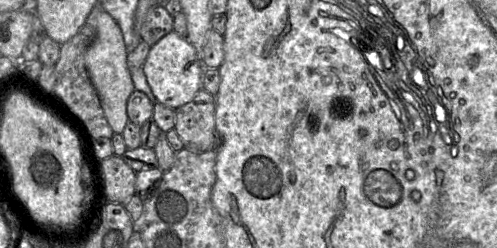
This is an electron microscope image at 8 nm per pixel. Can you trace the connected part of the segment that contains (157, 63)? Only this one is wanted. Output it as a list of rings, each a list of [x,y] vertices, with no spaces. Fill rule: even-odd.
[[[175,31],[151,46],[142,68],[156,100],[173,110],[191,101],[202,90],[204,66],[200,53]]]

